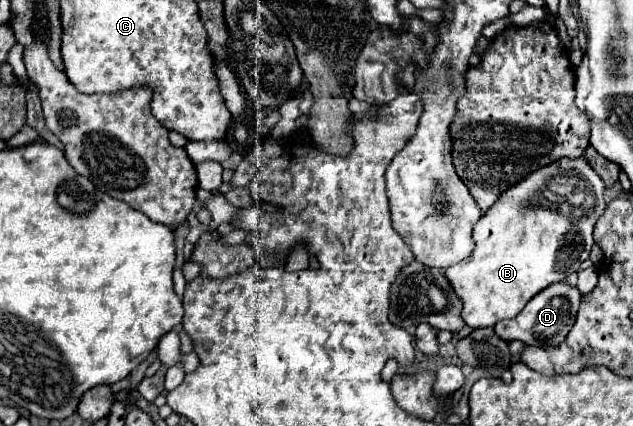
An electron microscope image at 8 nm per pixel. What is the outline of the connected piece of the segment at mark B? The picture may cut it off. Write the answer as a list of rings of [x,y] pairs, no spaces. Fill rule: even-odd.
[[[576,158],[576,170],[564,170],[558,162],[548,164],[506,190],[506,194],[502,194],[502,198],[498,198],[498,202],[494,202],[494,206],[490,206],[490,210],[484,212],[476,222],[476,248],[472,256],[460,264],[446,268],[444,272],[462,302],[462,320],[466,322],[466,326],[472,330],[492,328],[498,320],[514,318],[546,286],[566,282],[570,274],[578,272],[580,264],[590,256],[590,248],[594,244],[594,224],[602,216],[604,208],[604,182],[584,158]],[[546,184],[548,206],[544,208],[540,206],[540,200]]]

